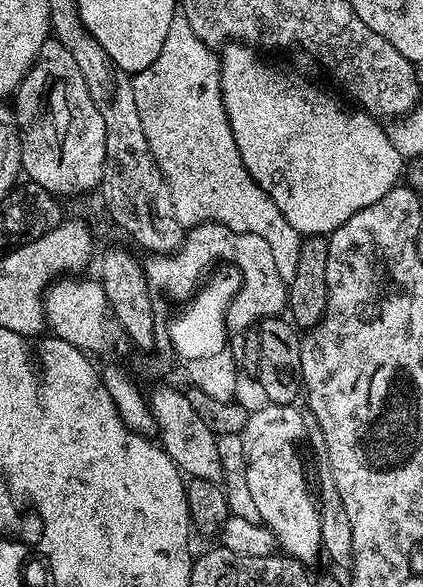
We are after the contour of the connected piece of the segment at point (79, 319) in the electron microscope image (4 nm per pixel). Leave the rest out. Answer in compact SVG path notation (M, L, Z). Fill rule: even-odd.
M66 275L50 284L45 290L45 324L52 336L71 343L84 353L109 352L123 339L121 326L113 318L113 310L107 303L107 295L103 295L100 280L88 281L85 275Z

